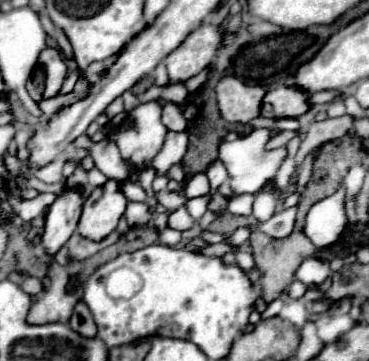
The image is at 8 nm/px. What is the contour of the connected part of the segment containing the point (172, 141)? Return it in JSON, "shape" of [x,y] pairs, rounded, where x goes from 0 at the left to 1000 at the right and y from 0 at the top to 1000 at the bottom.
{"shape":[[[458,363],[442,413],[409,452],[409,463],[420,468],[420,485],[447,485],[469,457],[480,457],[496,440],[496,429],[507,418],[507,391],[512,385],[507,385],[501,363],[491,363],[491,368]]]}

